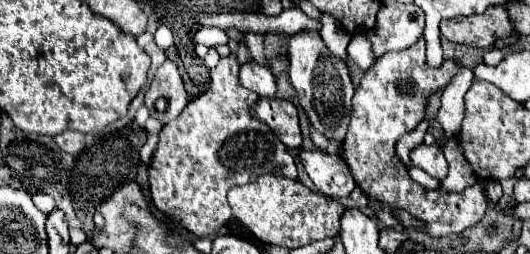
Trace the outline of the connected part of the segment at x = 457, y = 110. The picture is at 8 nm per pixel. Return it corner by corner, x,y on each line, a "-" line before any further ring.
463,67
463,73
459,73
441,93
441,111
439,111
441,119
437,121
441,123
447,137
455,137
457,131
461,129
461,119
465,113
463,97
469,91
471,81
473,81
471,69

